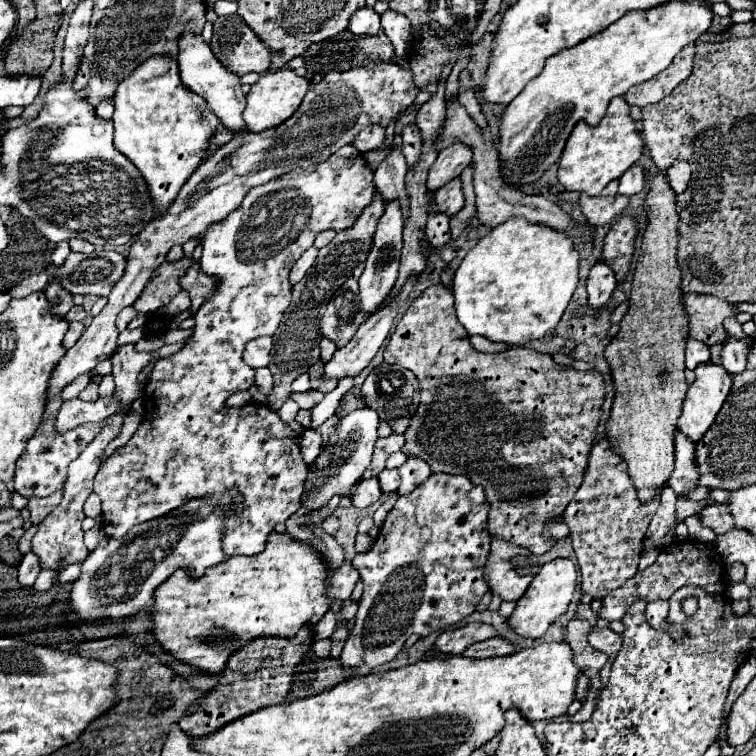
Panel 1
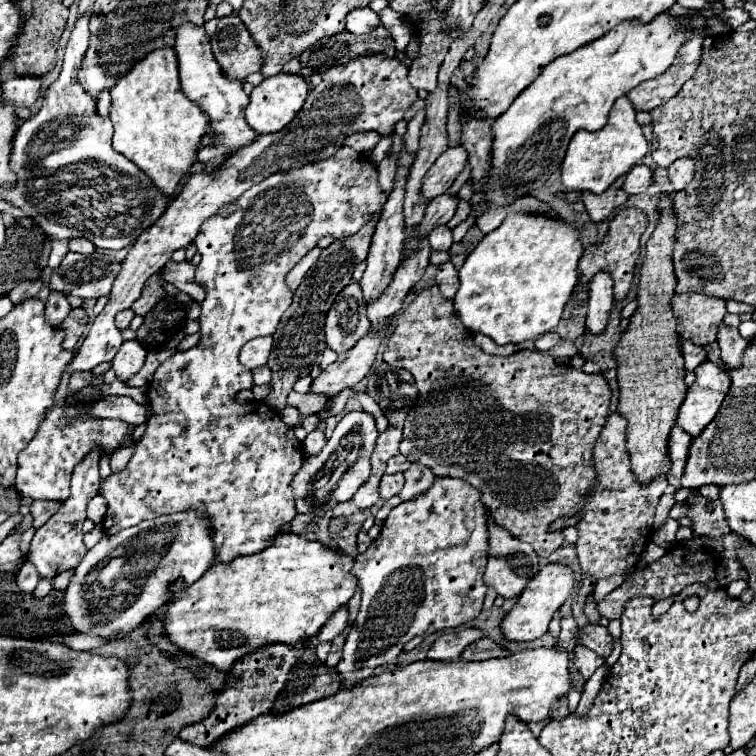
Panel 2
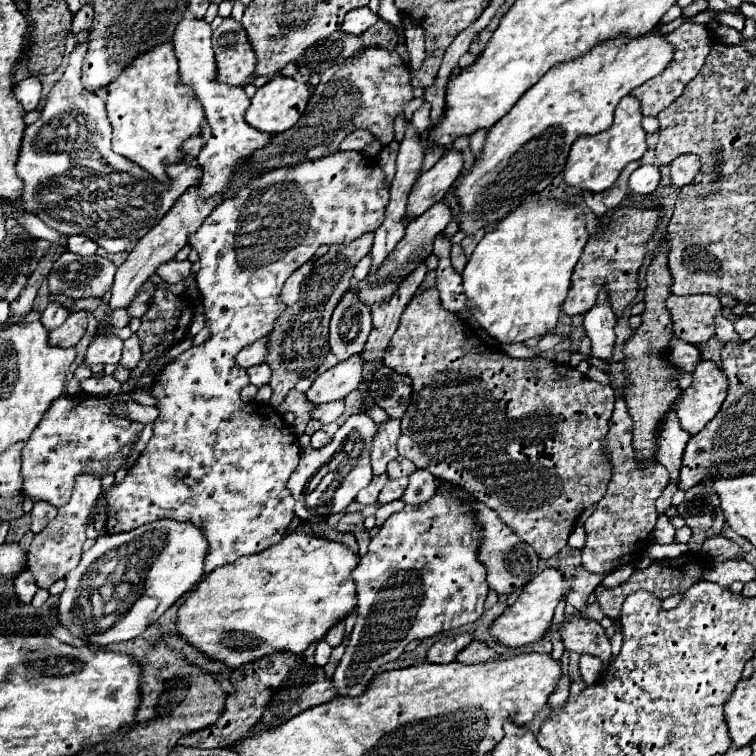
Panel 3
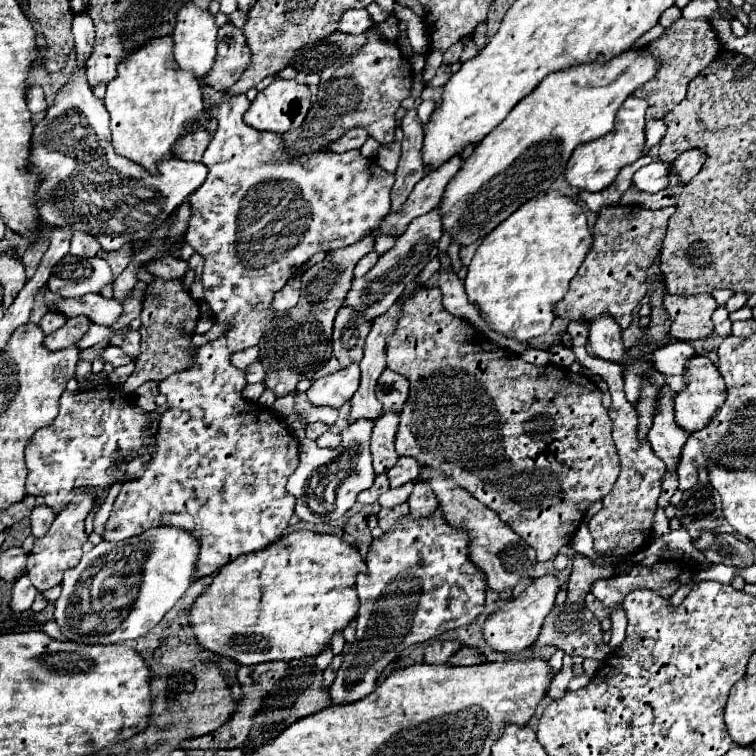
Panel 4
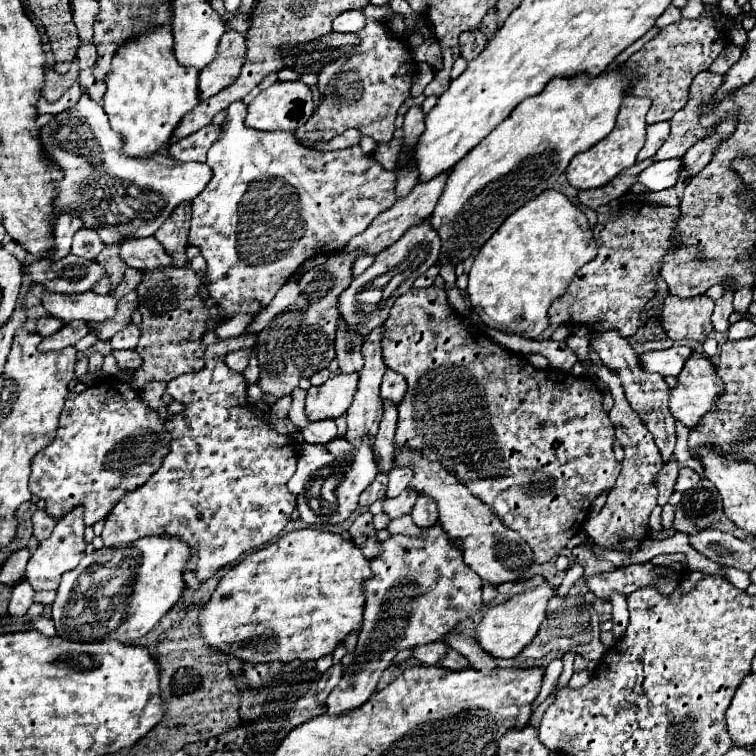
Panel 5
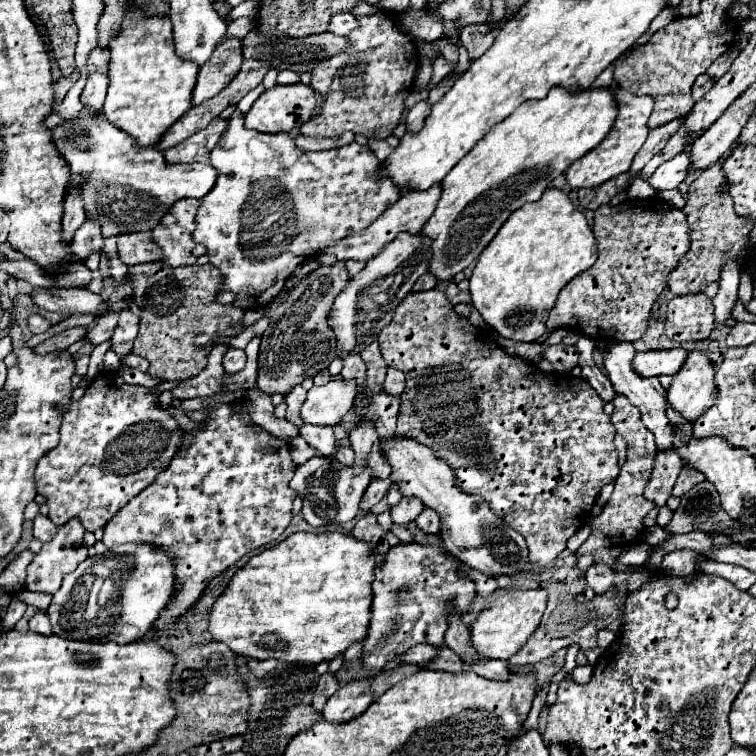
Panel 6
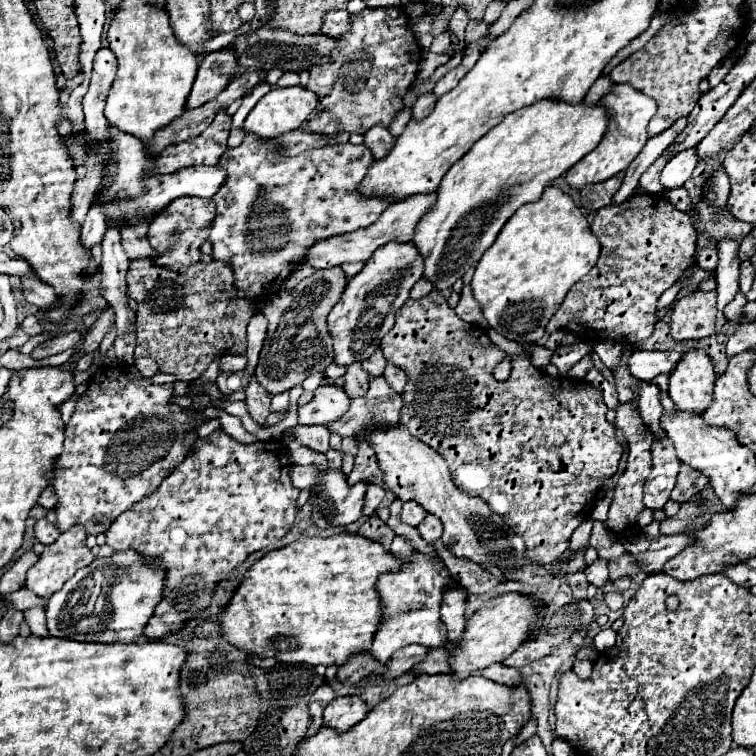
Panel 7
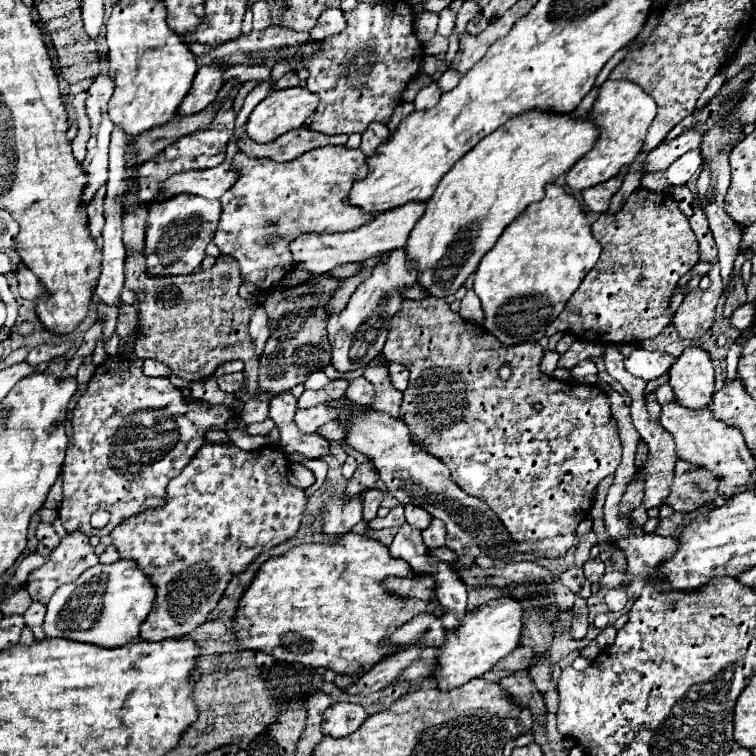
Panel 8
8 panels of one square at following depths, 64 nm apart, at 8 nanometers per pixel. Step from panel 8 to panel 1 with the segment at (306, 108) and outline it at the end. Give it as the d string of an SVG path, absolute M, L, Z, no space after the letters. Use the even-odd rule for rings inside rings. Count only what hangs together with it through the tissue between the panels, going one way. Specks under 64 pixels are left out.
M280 68L278 72L268 70L266 74L260 76L256 84L250 86L250 92L246 94L246 108L242 114L246 128L252 132L260 132L266 128L274 128L276 124L282 124L296 112L306 92L308 92L308 80L304 76L298 76L294 70L290 68Z

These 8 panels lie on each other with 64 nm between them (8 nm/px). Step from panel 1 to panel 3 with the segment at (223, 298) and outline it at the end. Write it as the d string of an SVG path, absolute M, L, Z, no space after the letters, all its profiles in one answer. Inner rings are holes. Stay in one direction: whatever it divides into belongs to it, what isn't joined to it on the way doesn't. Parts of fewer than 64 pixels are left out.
M346 150L346 152L334 152L332 156L326 156L326 158L320 158L316 162L302 162L298 166L290 166L290 168L278 168L278 170L272 170L272 172L266 172L262 174L260 178L256 178L252 184L248 184L246 188L240 188L240 192L232 198L226 198L220 206L216 206L212 210L212 214L204 220L204 224L188 238L188 244L200 254L200 270L196 274L196 282L198 282L198 290L202 294L202 304L204 304L204 316L206 316L206 328L210 330L210 338L196 346L196 348L190 348L186 352L182 352L178 358L174 358L172 362L168 362L154 378L154 384L152 384L152 396L156 396L156 408L158 408L158 418L154 420L154 432L152 432L152 438L150 442L146 444L146 448L142 450L142 454L138 456L138 460L134 462L134 466L128 470L126 478L122 482L116 482L112 484L108 490L106 490L106 500L108 500L108 520L106 520L106 532L108 534L116 534L116 532L126 532L126 530L132 530L140 524L146 524L146 522L154 522L154 520L160 520L160 518L174 518L174 520L192 520L196 526L200 528L206 528L208 530L202 530L204 536L208 538L208 544L210 544L210 552L208 552L208 558L206 558L206 572L212 572L216 566L222 566L222 564L228 564L228 562L234 562L236 558L240 556L246 556L246 554L256 554L260 550L266 550L268 546L276 544L278 540L282 540L282 536L286 534L286 528L288 524L292 522L294 518L294 500L292 500L292 494L288 492L286 488L286 482L290 478L290 474L296 470L296 464L300 460L300 446L298 446L298 438L292 434L290 426L284 424L282 416L276 414L276 410L270 406L270 404L244 404L240 400L240 390L244 386L250 384L250 378L248 378L248 372L244 368L240 368L236 364L236 354L252 344L254 340L262 338L262 336L268 336L278 320L278 316L286 310L286 304L280 302L280 292L282 292L282 286L286 282L286 278L296 270L300 268L306 260L310 260L318 246L320 244L348 244L352 240L356 240L358 236L362 236L364 232L374 232L378 226L380 226L380 220L384 220L384 208L388 204L388 186L384 186L384 174L380 172L380 166L374 158L368 158L364 156L362 152L356 152L356 150Z

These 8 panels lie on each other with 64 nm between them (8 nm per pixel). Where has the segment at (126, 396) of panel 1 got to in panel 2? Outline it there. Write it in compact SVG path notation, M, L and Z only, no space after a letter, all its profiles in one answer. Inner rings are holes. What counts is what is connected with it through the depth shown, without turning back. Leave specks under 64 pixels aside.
M138 340L124 342L120 346L120 352L112 360L112 370L116 372L116 378L126 384L142 366L144 366L146 350Z

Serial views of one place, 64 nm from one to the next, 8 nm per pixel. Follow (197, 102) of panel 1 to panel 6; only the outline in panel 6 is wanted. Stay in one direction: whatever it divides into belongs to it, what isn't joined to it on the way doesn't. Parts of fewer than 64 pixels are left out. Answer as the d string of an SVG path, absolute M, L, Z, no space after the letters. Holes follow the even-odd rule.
M170 18L128 24L110 44L110 84L102 112L116 128L130 134L138 148L156 146L168 128L192 108L196 78L198 64L184 62L174 52Z

